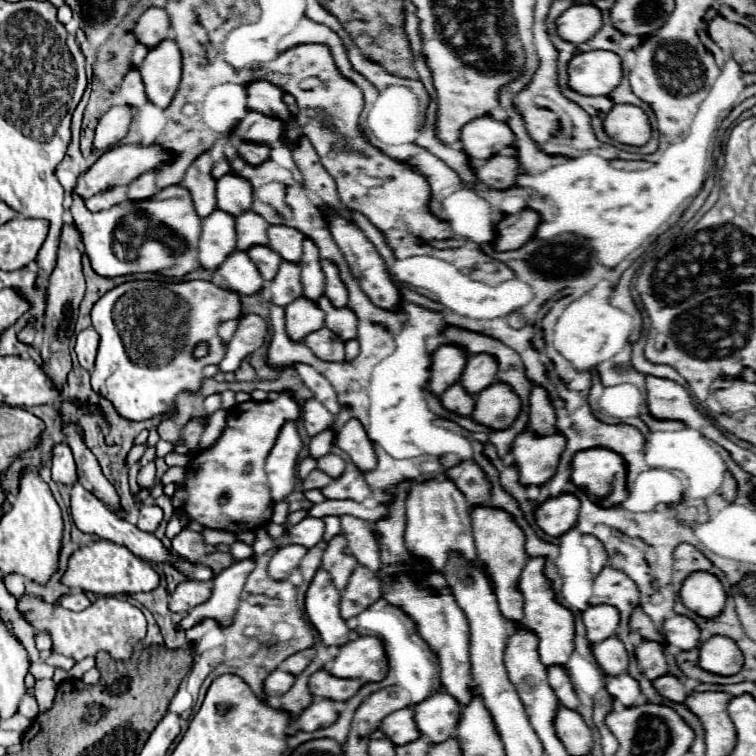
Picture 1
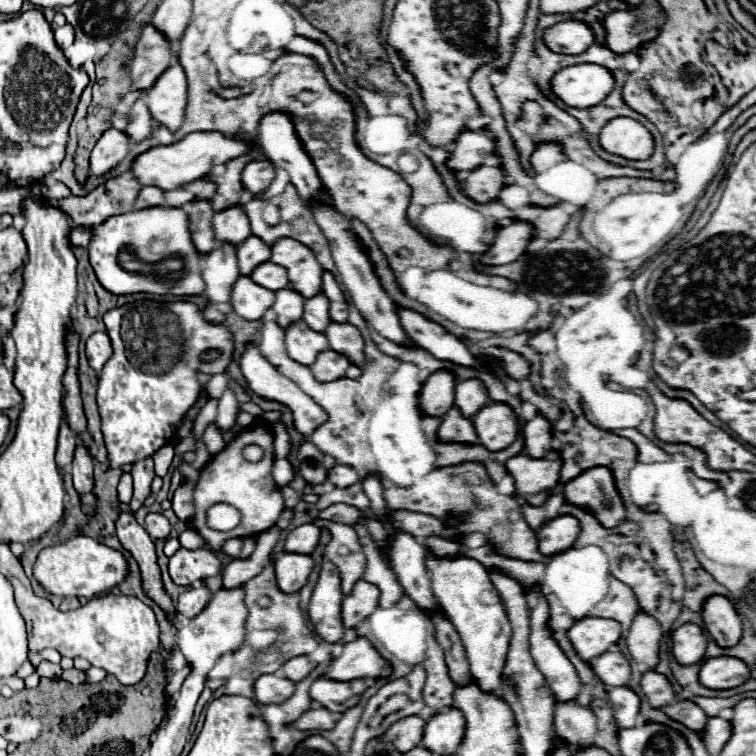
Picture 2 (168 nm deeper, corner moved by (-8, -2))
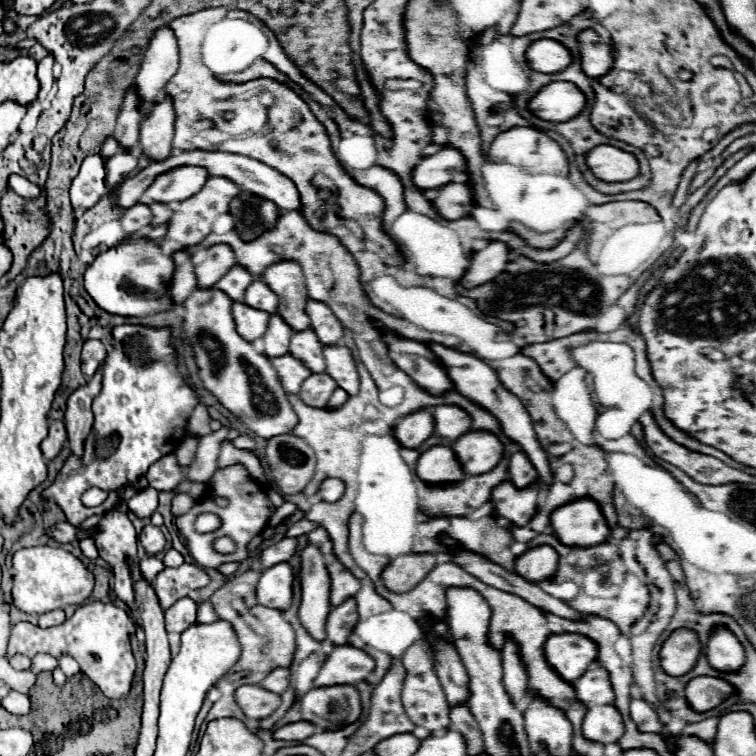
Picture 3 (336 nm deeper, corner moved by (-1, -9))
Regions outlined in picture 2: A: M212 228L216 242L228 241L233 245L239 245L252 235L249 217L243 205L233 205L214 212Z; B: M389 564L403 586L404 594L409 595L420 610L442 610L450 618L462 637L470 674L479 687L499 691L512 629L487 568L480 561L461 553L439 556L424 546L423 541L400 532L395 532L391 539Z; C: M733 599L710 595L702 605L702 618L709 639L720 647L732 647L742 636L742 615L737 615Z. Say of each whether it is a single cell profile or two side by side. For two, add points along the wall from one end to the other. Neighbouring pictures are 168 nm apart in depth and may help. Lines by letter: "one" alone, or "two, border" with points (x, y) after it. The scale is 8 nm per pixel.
A: one
B: two, border (424, 546), (423, 564), (429, 575), (430, 589), (440, 609)
C: one

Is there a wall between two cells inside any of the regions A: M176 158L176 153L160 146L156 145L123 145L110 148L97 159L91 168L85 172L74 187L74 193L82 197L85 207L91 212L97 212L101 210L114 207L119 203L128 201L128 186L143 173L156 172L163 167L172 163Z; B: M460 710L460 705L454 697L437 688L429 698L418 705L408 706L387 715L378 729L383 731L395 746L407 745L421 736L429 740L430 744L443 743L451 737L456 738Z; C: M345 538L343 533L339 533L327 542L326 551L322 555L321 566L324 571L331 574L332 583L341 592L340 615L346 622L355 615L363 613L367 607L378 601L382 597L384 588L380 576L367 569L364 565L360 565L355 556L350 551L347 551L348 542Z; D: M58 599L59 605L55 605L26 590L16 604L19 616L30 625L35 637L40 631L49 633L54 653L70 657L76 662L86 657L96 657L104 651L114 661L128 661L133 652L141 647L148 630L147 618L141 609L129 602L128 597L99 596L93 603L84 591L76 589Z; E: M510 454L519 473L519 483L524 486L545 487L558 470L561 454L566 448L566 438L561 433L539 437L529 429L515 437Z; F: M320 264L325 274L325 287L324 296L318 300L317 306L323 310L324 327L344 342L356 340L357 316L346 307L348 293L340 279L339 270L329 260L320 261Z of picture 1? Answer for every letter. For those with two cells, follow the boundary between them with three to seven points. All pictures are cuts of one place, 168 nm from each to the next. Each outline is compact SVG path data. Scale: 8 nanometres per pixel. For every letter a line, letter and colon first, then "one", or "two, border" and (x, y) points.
A: two, border (127, 186), (124, 184), (110, 186), (83, 199)
B: two, border (414, 706), (413, 718), (415, 726), (422, 735)
C: two, border (359, 566), (350, 574), (342, 592)
D: two, border (92, 602), (85, 608), (76, 611), (59, 605)
E: one
F: two, border (323, 296), (334, 306), (345, 307)

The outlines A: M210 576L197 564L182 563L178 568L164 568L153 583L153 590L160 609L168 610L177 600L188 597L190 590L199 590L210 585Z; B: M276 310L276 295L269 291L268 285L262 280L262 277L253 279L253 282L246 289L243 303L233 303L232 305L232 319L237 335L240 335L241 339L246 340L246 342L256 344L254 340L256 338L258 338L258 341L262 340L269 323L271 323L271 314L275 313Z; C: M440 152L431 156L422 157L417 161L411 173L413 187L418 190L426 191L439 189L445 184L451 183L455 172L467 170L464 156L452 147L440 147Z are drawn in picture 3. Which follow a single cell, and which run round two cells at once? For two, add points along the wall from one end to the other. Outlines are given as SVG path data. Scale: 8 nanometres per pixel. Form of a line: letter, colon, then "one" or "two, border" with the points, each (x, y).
A: one
B: two, border (243, 303), (257, 310), (267, 311), (270, 314)
C: one

